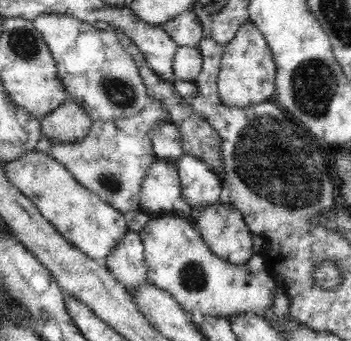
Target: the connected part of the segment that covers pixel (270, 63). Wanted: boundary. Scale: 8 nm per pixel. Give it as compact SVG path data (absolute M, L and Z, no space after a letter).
M247 19L235 34L235 38L224 45L220 71L218 72L218 93L223 104L232 107L246 106L273 100L276 94L276 64L261 31Z

